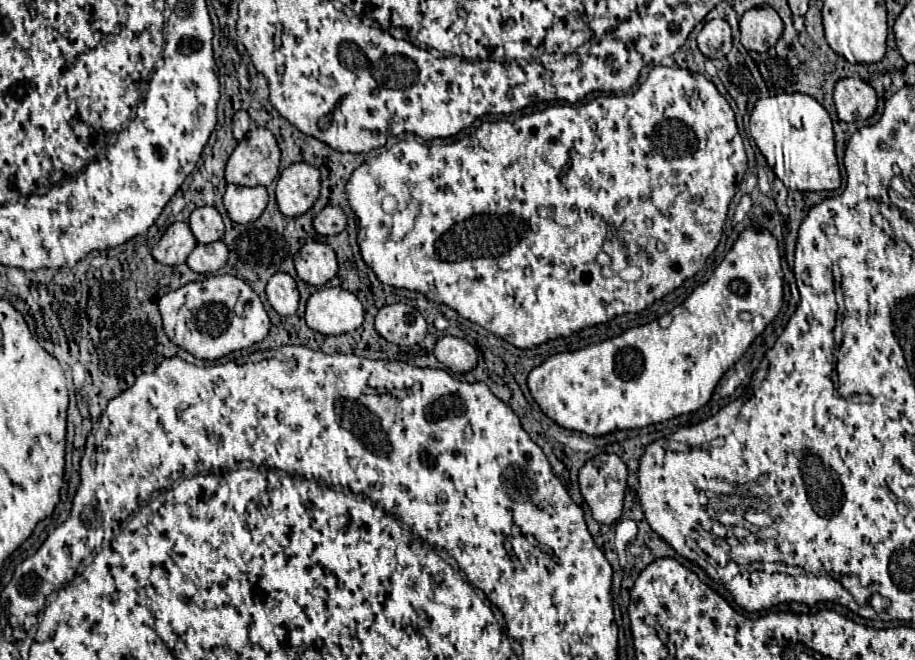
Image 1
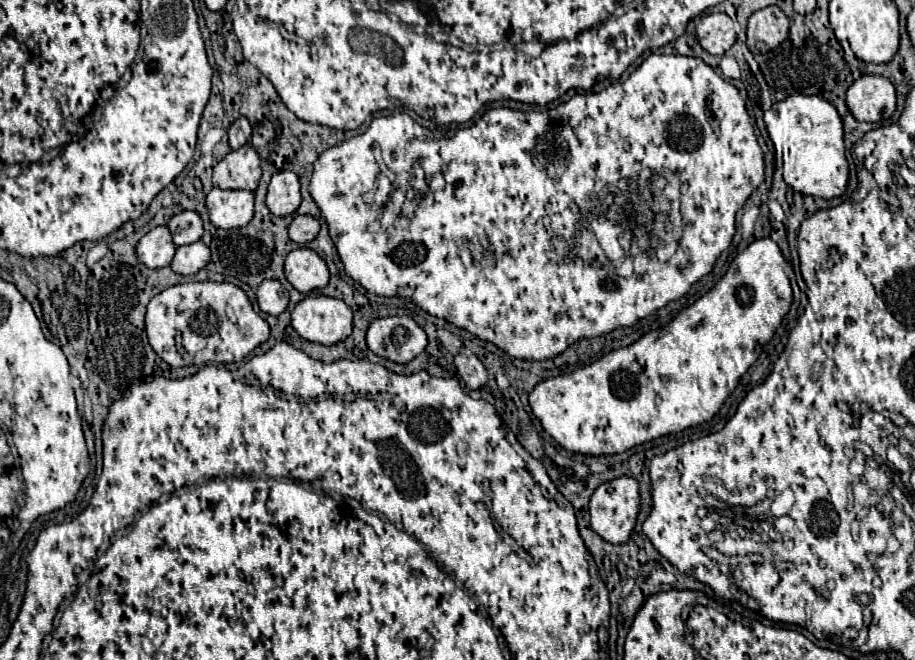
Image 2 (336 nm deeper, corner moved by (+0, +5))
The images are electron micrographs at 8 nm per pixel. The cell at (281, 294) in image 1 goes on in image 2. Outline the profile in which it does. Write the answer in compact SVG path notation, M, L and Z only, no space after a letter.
M265 280L257 290L257 304L261 312L279 316L289 304L289 292L279 280Z

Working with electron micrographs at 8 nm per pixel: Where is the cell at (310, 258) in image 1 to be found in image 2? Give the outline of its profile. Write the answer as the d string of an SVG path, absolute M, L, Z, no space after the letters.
M297 248L289 252L285 260L285 278L295 290L309 294L329 284L329 270L317 252L309 248Z

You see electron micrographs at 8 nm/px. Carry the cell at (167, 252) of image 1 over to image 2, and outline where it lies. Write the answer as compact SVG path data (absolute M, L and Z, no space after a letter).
M157 226L149 230L135 248L137 258L147 268L163 268L169 266L175 256L175 244L171 240L171 232L167 226Z

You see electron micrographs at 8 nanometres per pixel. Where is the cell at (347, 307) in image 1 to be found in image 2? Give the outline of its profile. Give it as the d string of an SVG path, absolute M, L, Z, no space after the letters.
M307 296L291 312L291 326L309 342L331 346L351 334L353 312L339 300L329 296Z

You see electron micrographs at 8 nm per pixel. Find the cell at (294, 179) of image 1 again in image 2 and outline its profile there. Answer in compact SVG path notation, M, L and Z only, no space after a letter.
M277 172L267 188L267 208L273 216L289 216L301 204L299 178L293 172Z

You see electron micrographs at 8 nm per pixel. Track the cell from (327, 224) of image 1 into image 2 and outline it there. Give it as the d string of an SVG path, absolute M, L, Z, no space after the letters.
M295 216L295 220L289 226L289 238L295 244L311 242L319 232L319 222L313 216Z

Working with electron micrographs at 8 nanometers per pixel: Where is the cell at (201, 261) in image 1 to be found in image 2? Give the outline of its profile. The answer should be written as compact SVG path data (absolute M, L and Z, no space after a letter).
M203 242L179 246L175 252L175 258L171 262L171 270L177 274L197 274L205 264L209 262L211 252Z

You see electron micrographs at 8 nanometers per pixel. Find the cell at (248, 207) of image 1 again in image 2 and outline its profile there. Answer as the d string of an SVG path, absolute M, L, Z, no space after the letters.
M213 188L207 194L207 214L217 228L243 228L253 216L253 192Z

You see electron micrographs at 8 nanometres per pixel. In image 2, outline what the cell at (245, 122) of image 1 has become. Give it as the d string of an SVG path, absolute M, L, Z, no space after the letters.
M237 118L229 128L229 146L231 150L241 148L251 138L251 124L247 118Z

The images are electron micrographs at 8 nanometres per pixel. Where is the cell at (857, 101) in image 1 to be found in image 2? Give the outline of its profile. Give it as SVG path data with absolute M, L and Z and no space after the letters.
M865 74L847 90L847 106L859 122L879 122L897 108L895 86L883 76Z

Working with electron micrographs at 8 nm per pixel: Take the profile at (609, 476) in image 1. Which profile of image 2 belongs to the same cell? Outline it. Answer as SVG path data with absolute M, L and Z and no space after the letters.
M621 476L621 478L615 478L611 482L601 484L593 492L589 502L590 525L593 532L597 532L603 540L607 540L611 544L627 542L633 528L635 528L639 506L641 506L641 498L639 498L637 480L633 480L629 476Z

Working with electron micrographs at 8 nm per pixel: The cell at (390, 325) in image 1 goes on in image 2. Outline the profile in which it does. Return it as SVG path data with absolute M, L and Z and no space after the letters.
M411 316L377 318L367 330L367 346L381 358L407 364L427 346L427 336Z

